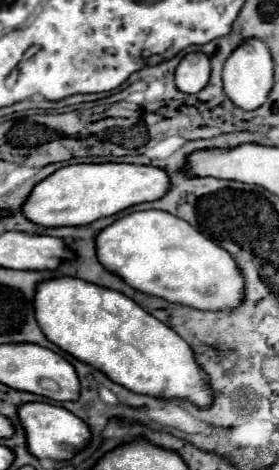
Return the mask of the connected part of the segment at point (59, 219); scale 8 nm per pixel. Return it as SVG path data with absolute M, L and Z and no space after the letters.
M73 164L53 172L49 178L39 182L23 204L25 216L45 228L89 224L93 220L113 216L129 206L141 202L153 202L163 198L171 188L169 176L157 166L137 164Z

